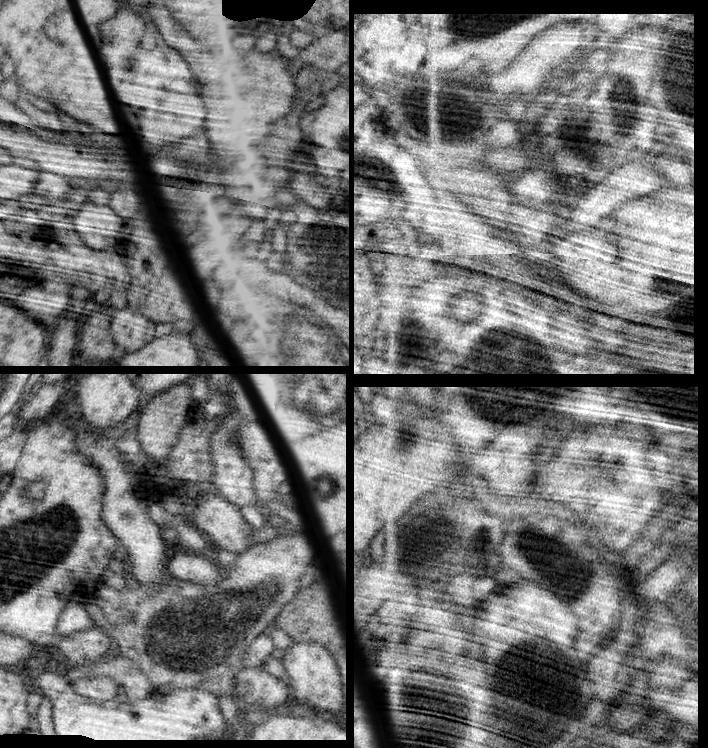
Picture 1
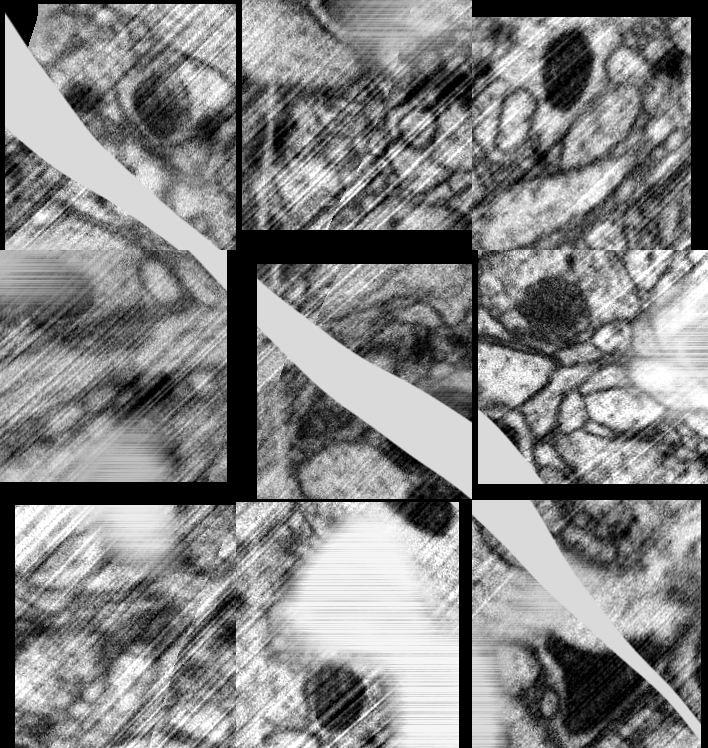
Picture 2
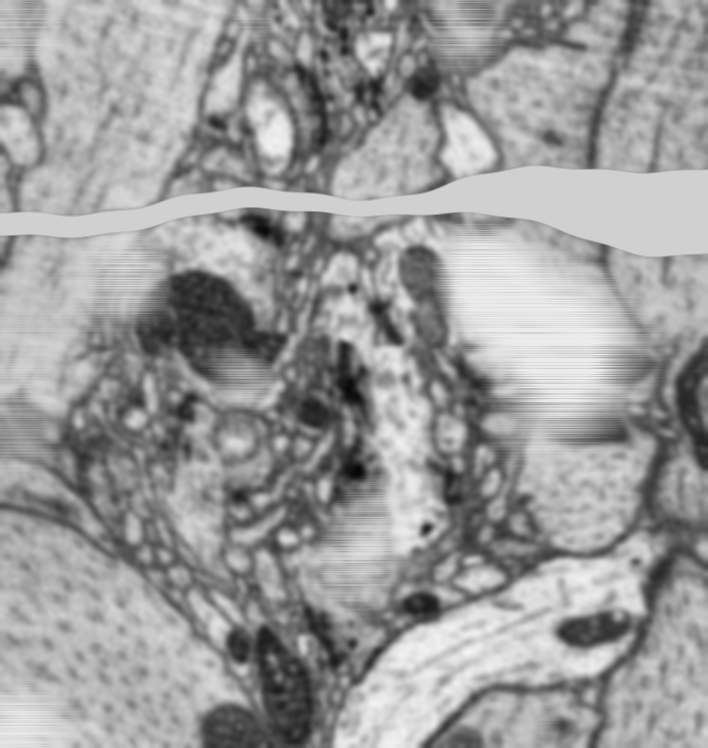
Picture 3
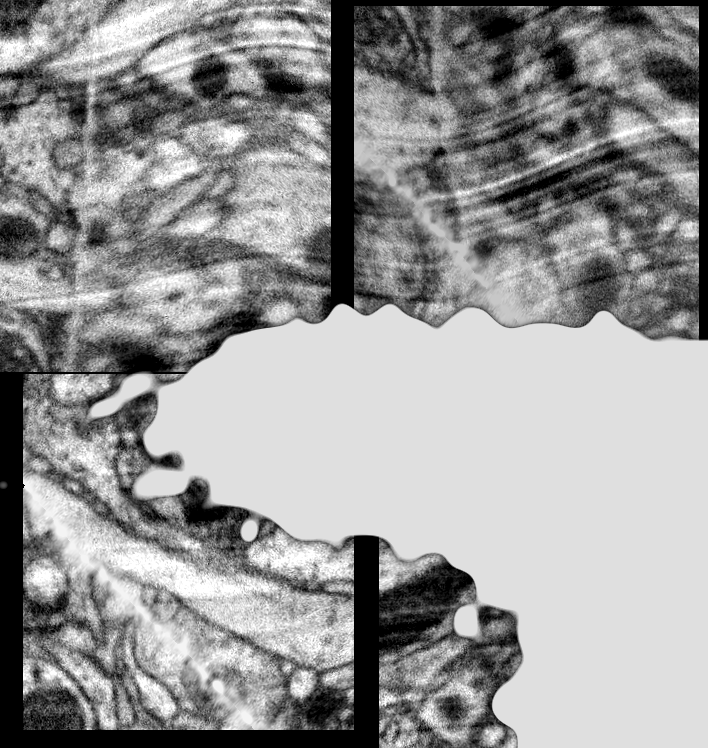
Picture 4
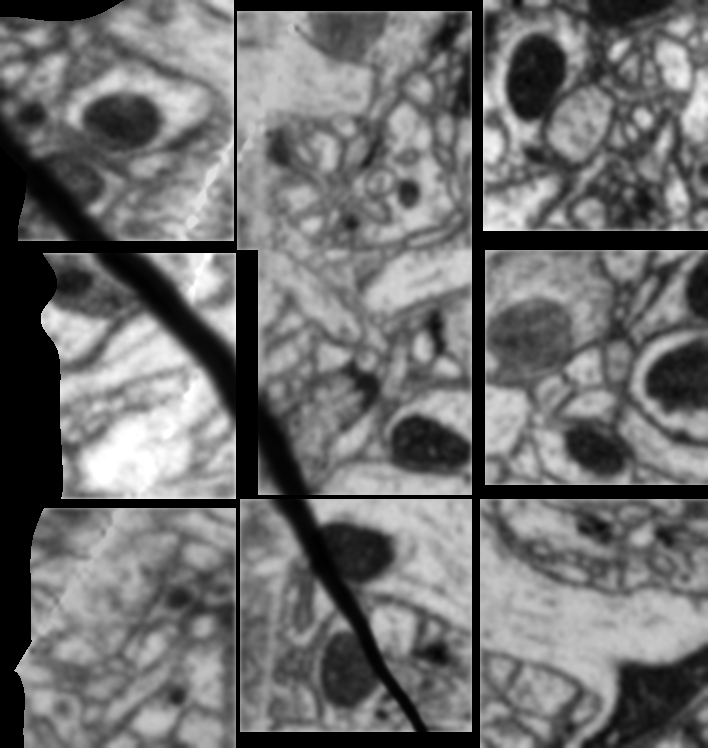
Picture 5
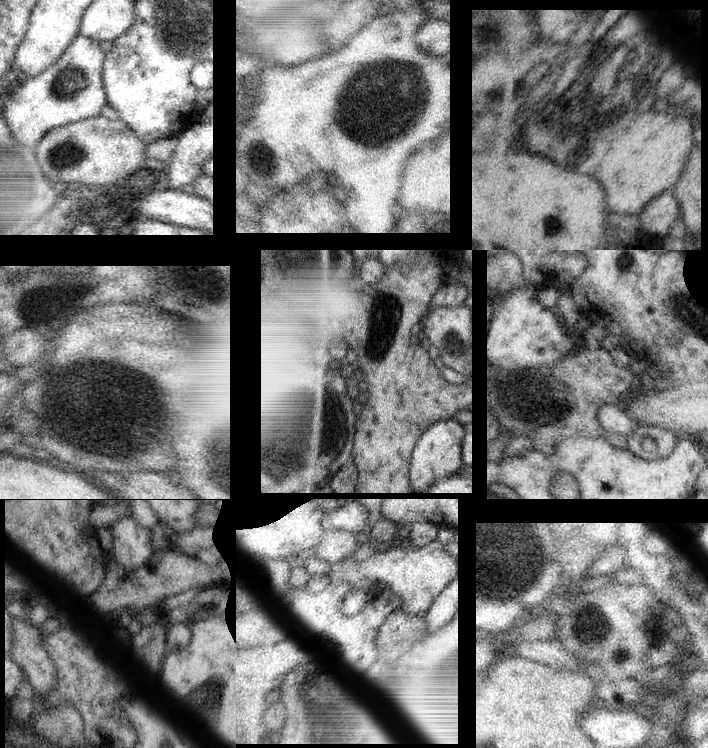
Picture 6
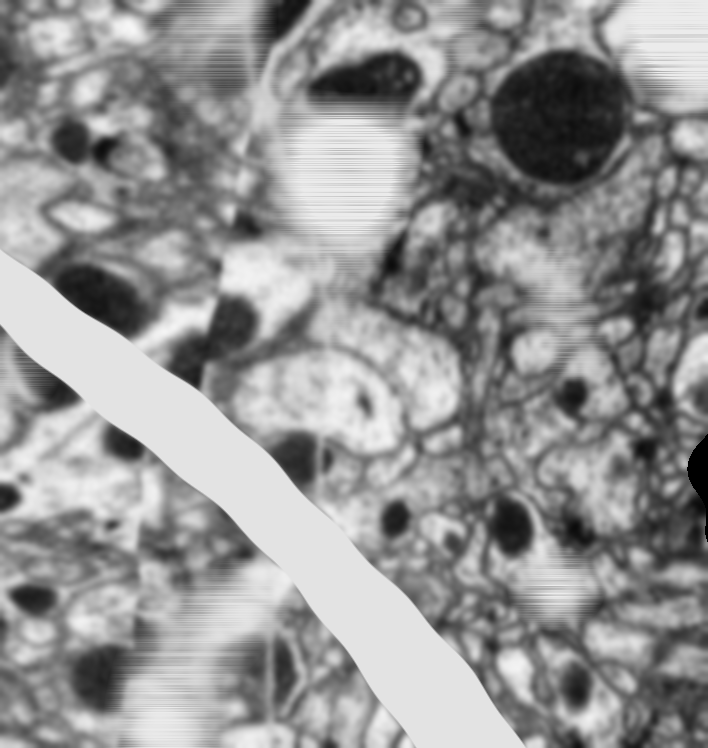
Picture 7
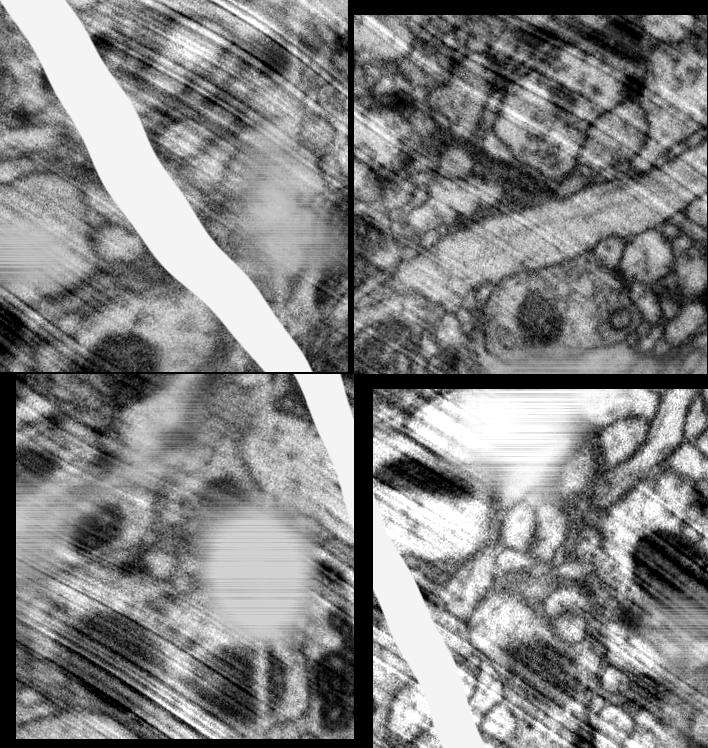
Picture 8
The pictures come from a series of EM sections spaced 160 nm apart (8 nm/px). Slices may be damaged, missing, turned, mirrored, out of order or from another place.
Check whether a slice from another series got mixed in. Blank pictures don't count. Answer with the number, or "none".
3

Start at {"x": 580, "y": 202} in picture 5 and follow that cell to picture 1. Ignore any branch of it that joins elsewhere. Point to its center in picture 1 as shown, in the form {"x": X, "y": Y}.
{"x": 97, "y": 226}

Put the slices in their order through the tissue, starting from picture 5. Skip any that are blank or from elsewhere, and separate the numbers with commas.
5, 2, 4, 8, 1, 6, 7

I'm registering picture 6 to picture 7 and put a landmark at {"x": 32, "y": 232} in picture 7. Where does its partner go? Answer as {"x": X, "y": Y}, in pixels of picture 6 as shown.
{"x": 537, "y": 730}

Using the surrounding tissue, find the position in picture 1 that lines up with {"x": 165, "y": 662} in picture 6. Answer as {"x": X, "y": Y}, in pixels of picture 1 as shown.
{"x": 40, "y": 350}

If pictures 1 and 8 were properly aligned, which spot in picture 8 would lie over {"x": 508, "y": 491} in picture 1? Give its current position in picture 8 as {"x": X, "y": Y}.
{"x": 121, "y": 473}

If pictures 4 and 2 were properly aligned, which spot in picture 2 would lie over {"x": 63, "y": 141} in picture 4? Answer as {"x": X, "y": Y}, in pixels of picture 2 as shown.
{"x": 293, "y": 143}

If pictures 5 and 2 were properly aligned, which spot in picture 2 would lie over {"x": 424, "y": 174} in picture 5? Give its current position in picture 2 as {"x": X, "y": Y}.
{"x": 471, "y": 111}

